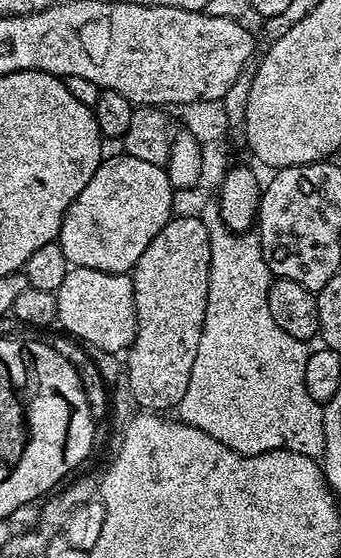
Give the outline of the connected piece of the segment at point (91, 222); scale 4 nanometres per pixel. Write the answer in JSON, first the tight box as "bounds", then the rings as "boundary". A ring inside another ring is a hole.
{"bounds":[57,154,176,273],"boundary":[[[119,154],[103,159],[102,165],[88,178],[88,186],[76,194],[76,198],[66,208],[62,225],[58,231],[57,243],[64,250],[64,258],[75,268],[104,270],[105,272],[129,273],[134,264],[148,250],[148,242],[160,234],[160,230],[172,218],[173,194],[176,189],[170,184],[167,169],[160,164],[144,162]]]}

